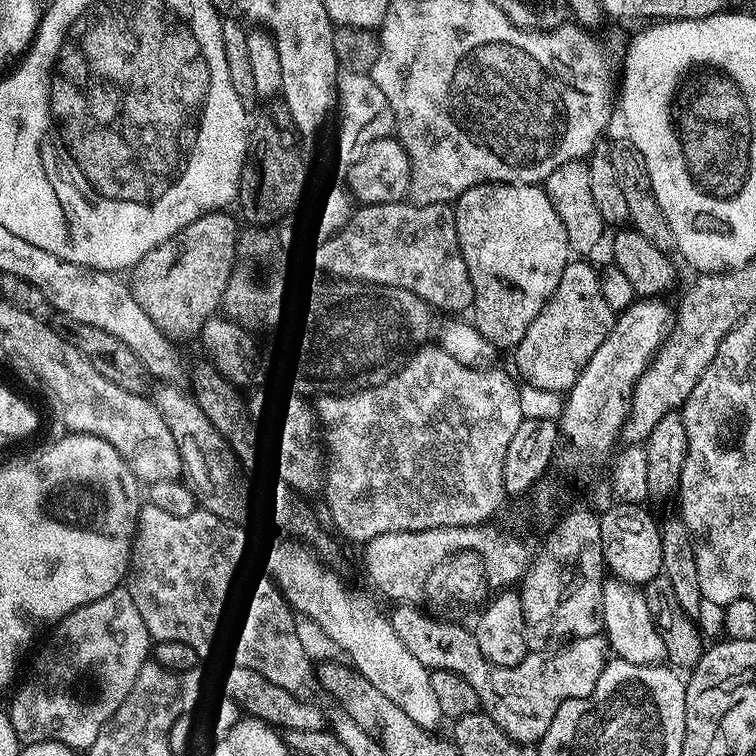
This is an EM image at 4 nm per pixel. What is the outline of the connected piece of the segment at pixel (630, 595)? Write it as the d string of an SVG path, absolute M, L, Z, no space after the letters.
M609 578L598 592L598 608L602 613L603 635L608 639L608 647L619 659L635 664L658 664L665 658L665 641L660 638L653 605L648 604L643 591L637 585L625 580Z

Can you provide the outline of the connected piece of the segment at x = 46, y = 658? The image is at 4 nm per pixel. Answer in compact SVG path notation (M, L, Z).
M121 586L110 590L102 598L89 604L78 606L66 613L61 620L55 621L48 641L36 652L32 660L32 673L24 680L24 685L12 696L12 705L6 708L16 737L25 745L37 744L43 740L53 740L73 750L87 750L98 730L122 706L126 694L132 692L142 666L150 656L150 637L134 598L130 598L127 587Z

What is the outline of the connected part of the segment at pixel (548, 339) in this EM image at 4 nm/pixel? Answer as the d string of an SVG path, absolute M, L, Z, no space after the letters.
M569 259L548 305L540 311L538 318L530 322L530 330L524 335L522 351L528 355L528 372L531 383L540 388L567 394L578 382L579 376L594 352L606 342L617 320L617 313L606 302L602 292L601 273L584 260Z

